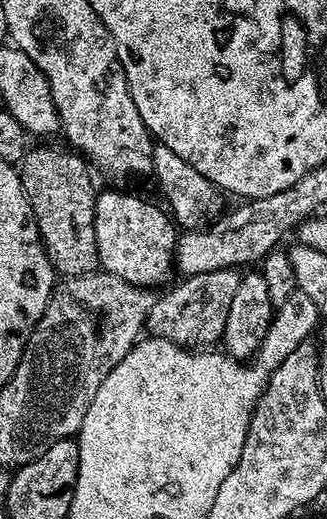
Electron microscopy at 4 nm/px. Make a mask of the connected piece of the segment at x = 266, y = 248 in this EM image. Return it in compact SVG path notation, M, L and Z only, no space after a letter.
M280 192L267 198L255 198L247 206L250 207L246 210L246 223L236 227L234 234L228 223L218 221L205 228L190 228L179 233L176 247L177 273L191 278L204 272L242 268L245 262L257 263L272 250L278 234L295 229L294 218L290 218L290 214L294 214L294 210L290 210L290 206L294 206L294 198L290 198L290 194Z

